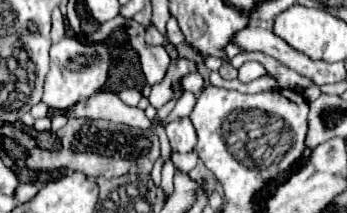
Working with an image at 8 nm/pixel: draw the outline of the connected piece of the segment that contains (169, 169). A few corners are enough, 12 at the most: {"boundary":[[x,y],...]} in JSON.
{"boundary":[[168,162],[162,170],[162,186],[164,192],[172,194],[174,180],[174,164]]}

